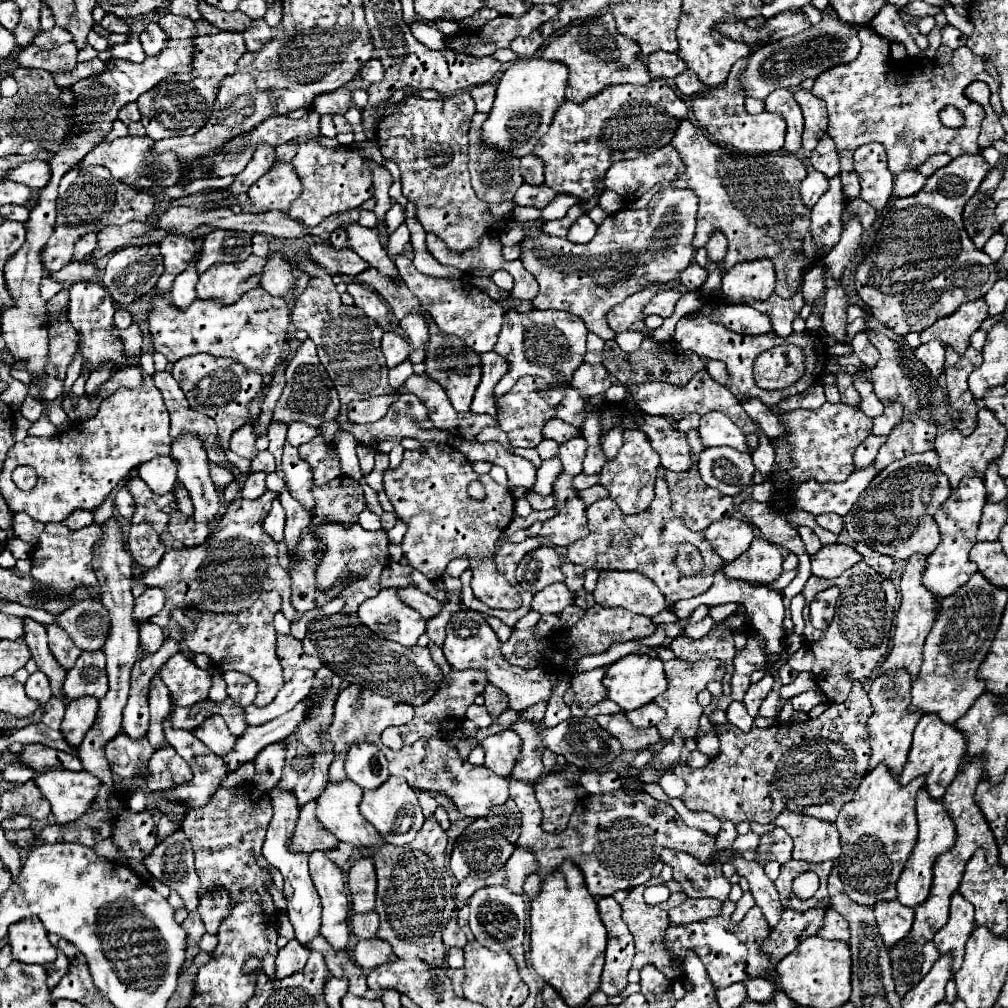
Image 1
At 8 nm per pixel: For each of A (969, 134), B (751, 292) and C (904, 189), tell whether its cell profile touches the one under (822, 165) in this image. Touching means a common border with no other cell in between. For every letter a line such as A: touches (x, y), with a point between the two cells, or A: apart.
A: touches (834, 144)
B: apart
C: apart

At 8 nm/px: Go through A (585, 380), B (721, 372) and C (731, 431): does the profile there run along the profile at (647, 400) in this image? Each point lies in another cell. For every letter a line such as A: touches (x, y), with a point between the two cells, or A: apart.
A: apart
B: touches (715, 379)
C: touches (728, 417)

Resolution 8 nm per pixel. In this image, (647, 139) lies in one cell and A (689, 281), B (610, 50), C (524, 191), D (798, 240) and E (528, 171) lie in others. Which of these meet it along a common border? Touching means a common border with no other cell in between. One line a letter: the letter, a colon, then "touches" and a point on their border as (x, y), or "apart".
A: apart
B: touches (608, 87)
C: touches (549, 187)
D: touches (677, 129)
E: touches (543, 164)

